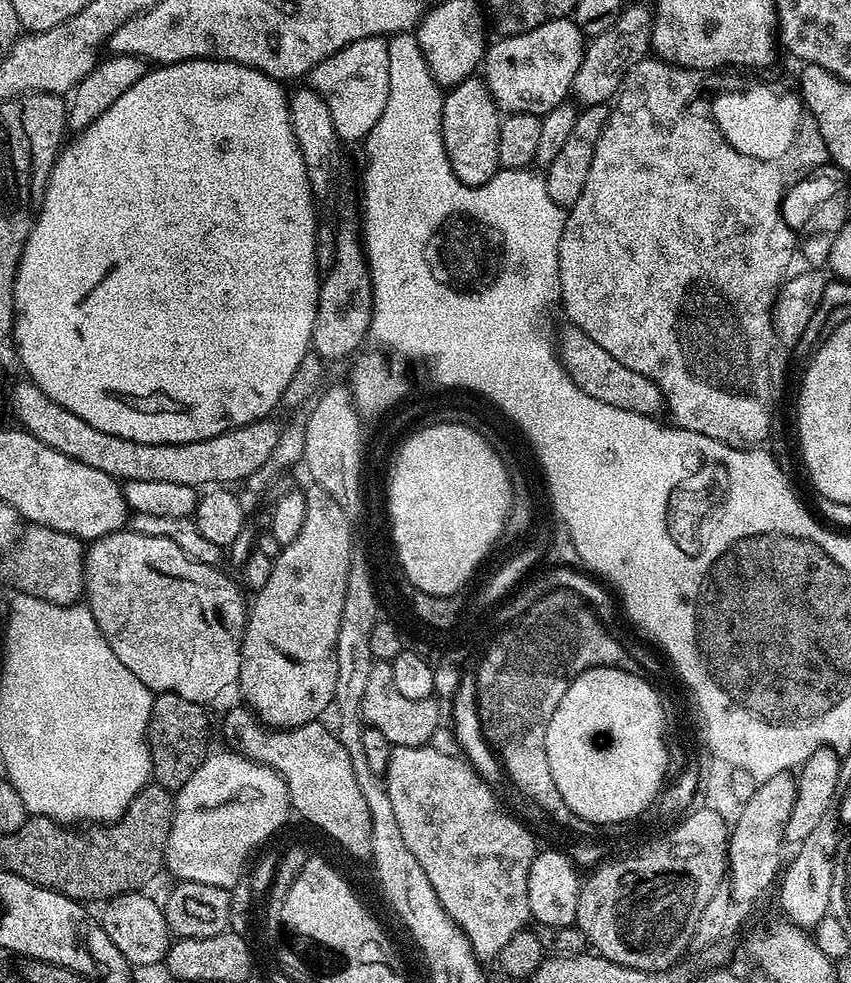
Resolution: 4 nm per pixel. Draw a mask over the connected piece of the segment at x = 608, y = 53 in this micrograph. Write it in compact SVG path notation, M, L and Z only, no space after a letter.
M632 4L629 8L627 5L614 22L614 26L610 26L610 30L587 41L584 57L578 66L578 74L574 74L572 83L571 95L577 105L608 104L615 97L628 71L649 55L653 15L653 9L649 5L648 8L644 4Z

